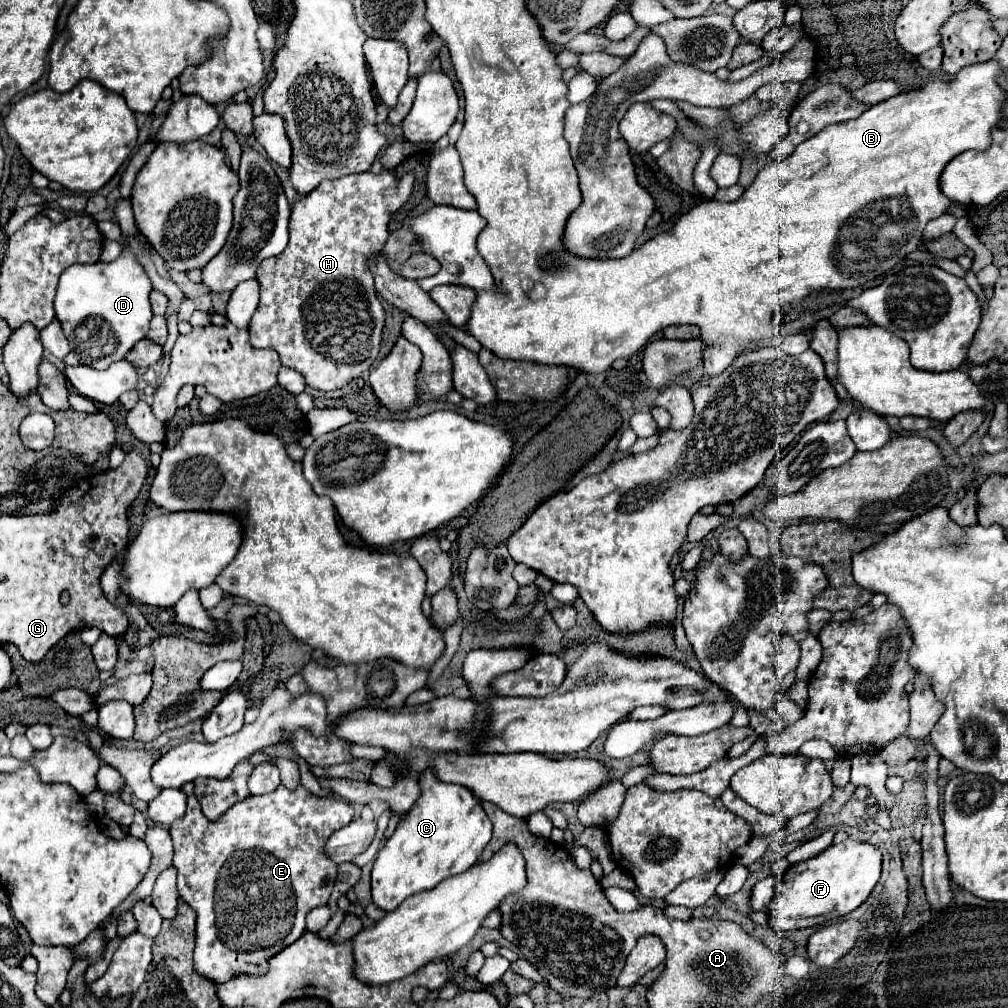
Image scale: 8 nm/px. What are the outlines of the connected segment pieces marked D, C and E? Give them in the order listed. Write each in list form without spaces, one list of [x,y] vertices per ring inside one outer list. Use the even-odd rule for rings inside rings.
[[[129,243],[121,245],[123,251],[115,261],[95,265],[71,265],[61,273],[59,279],[55,313],[73,351],[87,367],[105,369],[111,363],[121,361],[137,341],[145,339],[153,317],[149,305],[149,291],[153,289],[151,281],[143,265],[129,249]]]
[[[431,771],[423,773],[419,785],[423,791],[419,801],[399,823],[393,837],[387,839],[373,863],[373,903],[383,911],[393,911],[407,897],[429,891],[443,879],[467,871],[477,863],[477,857],[491,839],[491,821],[469,789],[445,785]]]
[[[279,785],[273,793],[267,793],[267,795],[251,795],[239,803],[235,803],[229,811],[225,811],[217,821],[209,821],[203,811],[201,811],[201,805],[197,803],[197,797],[195,795],[189,795],[187,797],[187,811],[181,819],[177,819],[173,825],[171,825],[171,839],[173,839],[173,847],[175,847],[175,855],[173,855],[173,867],[177,869],[179,877],[177,877],[177,887],[179,887],[179,895],[181,899],[197,913],[197,945],[195,945],[195,971],[197,975],[213,981],[213,983],[225,983],[229,981],[231,977],[237,977],[237,975],[265,975],[269,965],[267,961],[277,955],[281,949],[289,947],[291,943],[295,943],[307,929],[305,925],[305,917],[311,909],[315,907],[321,907],[321,905],[327,905],[329,901],[329,895],[333,891],[333,885],[335,885],[335,879],[337,879],[337,863],[325,853],[325,841],[331,837],[333,831],[345,827],[347,823],[351,823],[355,811],[351,807],[351,803],[347,803],[345,799],[325,799],[325,797],[317,797],[313,795],[311,791],[307,791],[305,787],[297,787],[295,791],[289,791],[285,789],[283,785]]]

